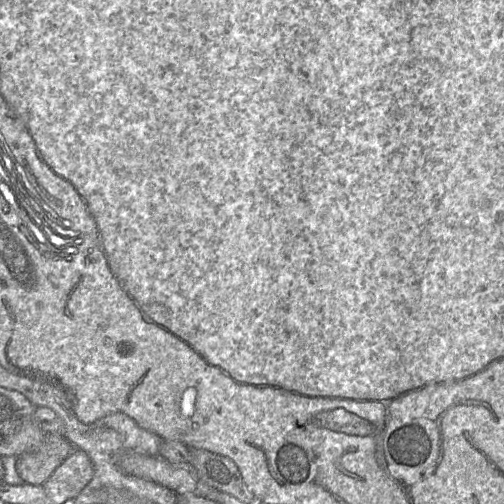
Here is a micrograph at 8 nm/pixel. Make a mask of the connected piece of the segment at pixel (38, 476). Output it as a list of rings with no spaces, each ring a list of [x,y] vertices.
[[[45,433],[43,443],[36,451],[23,453],[17,457],[16,471],[25,484],[43,485],[75,449],[65,436]]]

